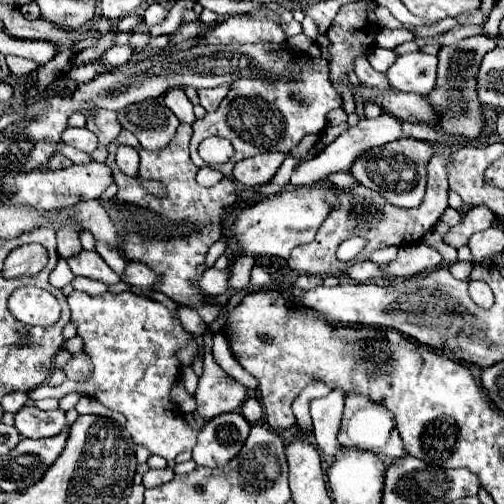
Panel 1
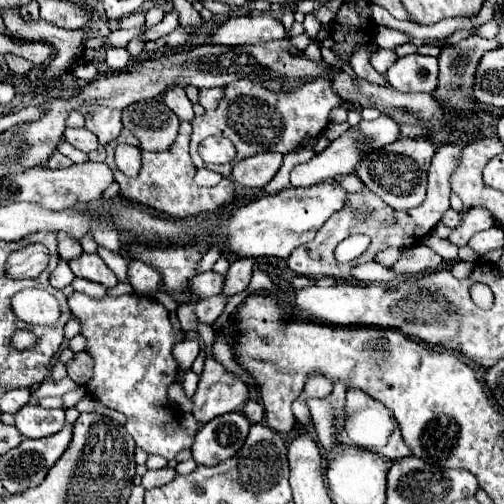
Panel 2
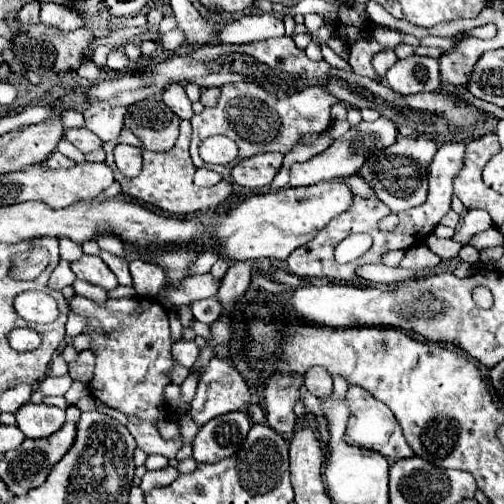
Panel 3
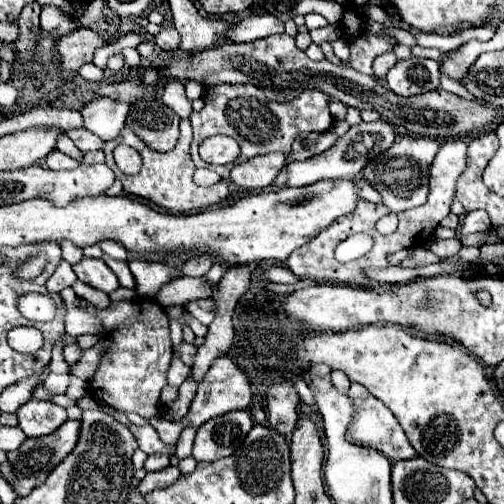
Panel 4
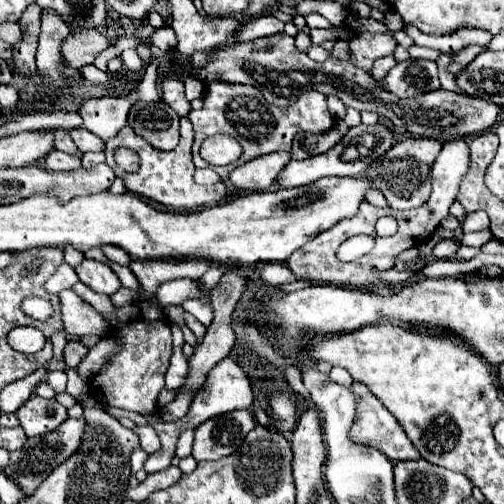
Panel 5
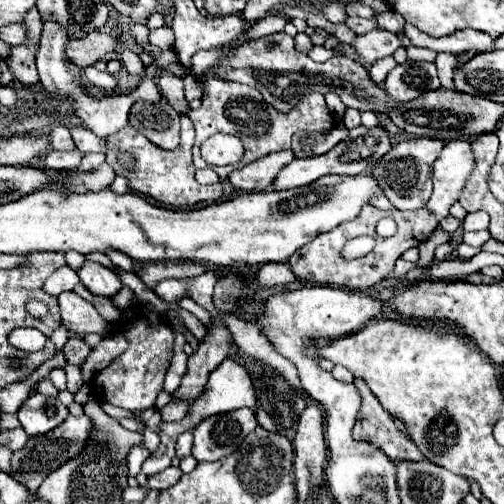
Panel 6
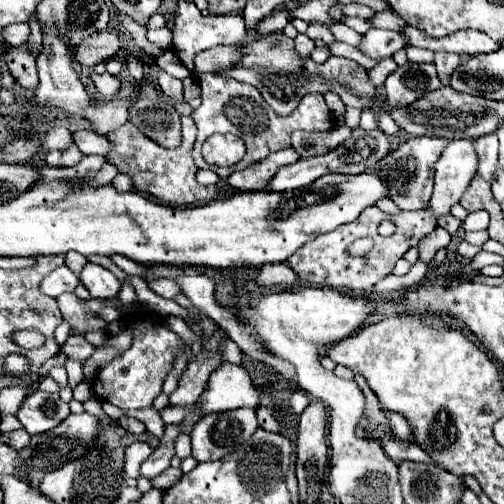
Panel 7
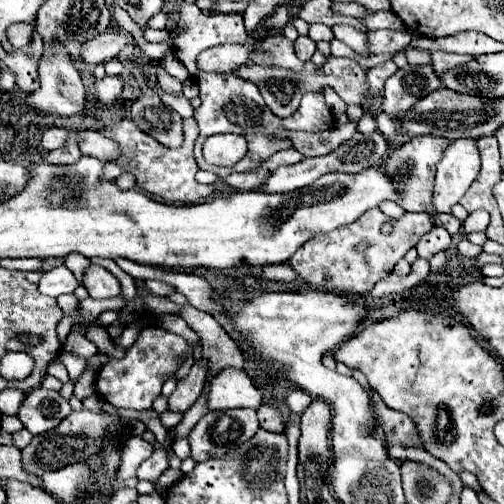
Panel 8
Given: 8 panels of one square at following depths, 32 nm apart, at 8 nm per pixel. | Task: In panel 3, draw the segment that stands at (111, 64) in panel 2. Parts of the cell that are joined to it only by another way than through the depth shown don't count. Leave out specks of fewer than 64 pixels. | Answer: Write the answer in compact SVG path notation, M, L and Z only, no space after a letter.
M112 50L112 52L108 54L108 68L110 68L110 70L120 72L120 70L124 70L126 66L128 66L128 56L126 56L124 50Z

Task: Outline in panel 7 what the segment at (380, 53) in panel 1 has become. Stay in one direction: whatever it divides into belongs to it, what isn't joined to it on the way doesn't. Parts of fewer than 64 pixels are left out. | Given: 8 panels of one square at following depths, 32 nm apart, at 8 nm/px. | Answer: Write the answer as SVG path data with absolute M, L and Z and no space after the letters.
M382 58L370 72L368 72L368 76L370 76L370 80L372 80L372 84L376 84L376 86L382 86L384 84L384 80L388 78L388 74L392 72L396 68L396 62L392 60L392 58Z

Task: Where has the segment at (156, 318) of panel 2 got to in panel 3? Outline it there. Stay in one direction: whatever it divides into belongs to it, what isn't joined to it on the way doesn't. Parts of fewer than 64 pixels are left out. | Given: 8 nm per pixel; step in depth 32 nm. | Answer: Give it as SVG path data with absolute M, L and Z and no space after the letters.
M74 294L70 300L70 308L84 316L88 320L86 334L90 336L90 350L96 356L96 368L94 368L94 378L88 384L88 390L94 398L98 398L102 404L116 408L124 414L134 414L141 422L139 425L129 423L126 428L134 437L137 447L146 454L160 454L172 460L176 457L176 452L184 446L181 434L172 440L165 441L160 436L156 427L156 422L167 420L169 411L164 407L164 378L170 378L172 370L172 336L170 332L169 318L166 308L160 302L148 298L108 298L104 304L98 304L86 296Z

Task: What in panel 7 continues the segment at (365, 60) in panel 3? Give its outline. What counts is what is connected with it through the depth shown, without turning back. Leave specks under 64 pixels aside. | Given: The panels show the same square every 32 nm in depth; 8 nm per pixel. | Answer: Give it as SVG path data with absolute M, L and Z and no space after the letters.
M368 30L360 40L360 52L372 60L392 56L400 46L406 46L406 36L392 30Z

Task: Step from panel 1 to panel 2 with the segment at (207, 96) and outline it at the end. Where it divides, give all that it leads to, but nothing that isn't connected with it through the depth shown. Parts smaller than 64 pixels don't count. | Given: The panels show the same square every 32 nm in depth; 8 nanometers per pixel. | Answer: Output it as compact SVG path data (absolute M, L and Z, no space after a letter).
M210 88L210 90L200 90L200 106L206 110L214 110L218 102L224 96L224 88Z

